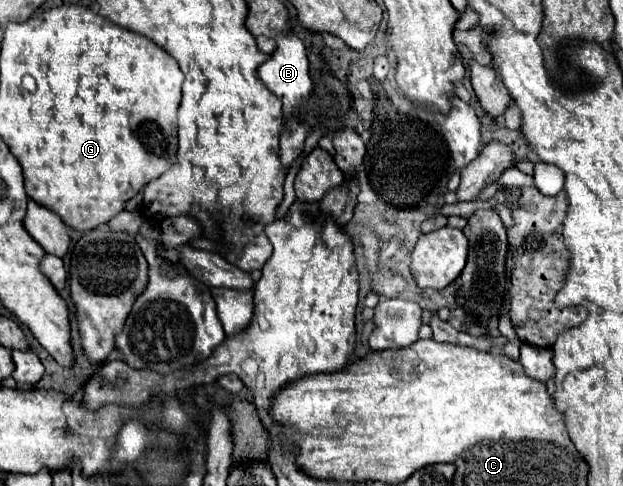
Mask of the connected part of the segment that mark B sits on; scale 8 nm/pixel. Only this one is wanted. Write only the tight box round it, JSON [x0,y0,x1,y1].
[259,34,313,116]

